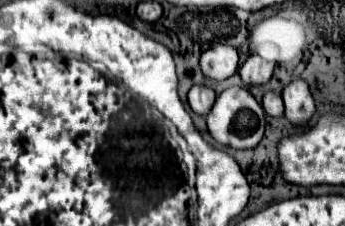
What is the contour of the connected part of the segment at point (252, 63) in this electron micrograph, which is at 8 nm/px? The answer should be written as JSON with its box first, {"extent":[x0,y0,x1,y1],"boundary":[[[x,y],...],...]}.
{"extent":[239,53,275,85],"boundary":[[[253,53],[239,69],[239,75],[243,79],[245,85],[259,85],[259,83],[267,83],[273,75],[273,67],[275,63],[269,63],[265,59],[261,59],[257,53]]]}

